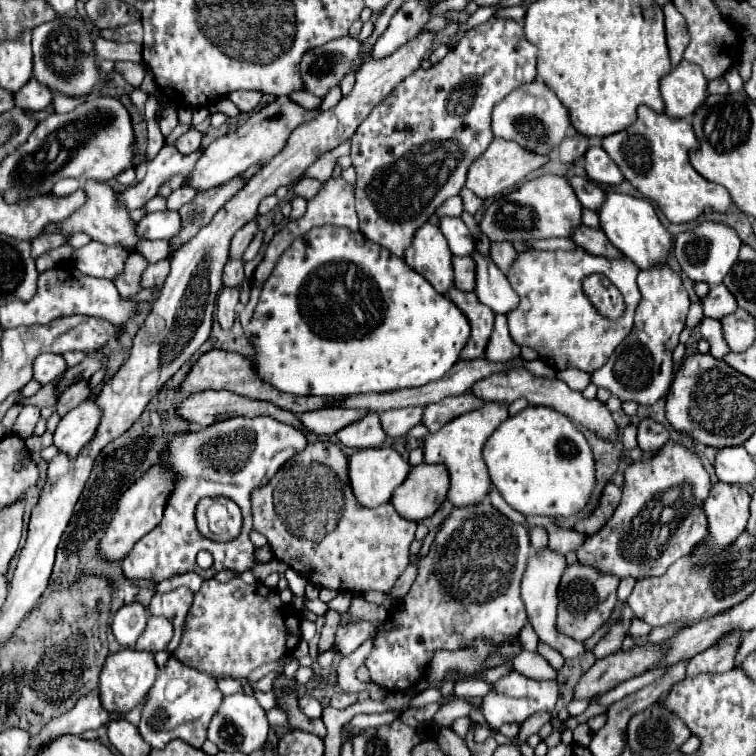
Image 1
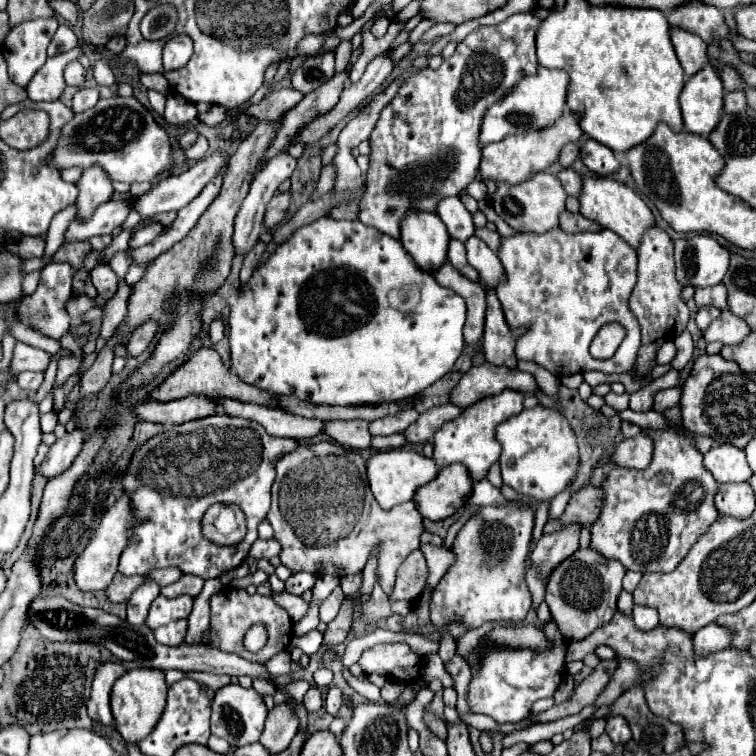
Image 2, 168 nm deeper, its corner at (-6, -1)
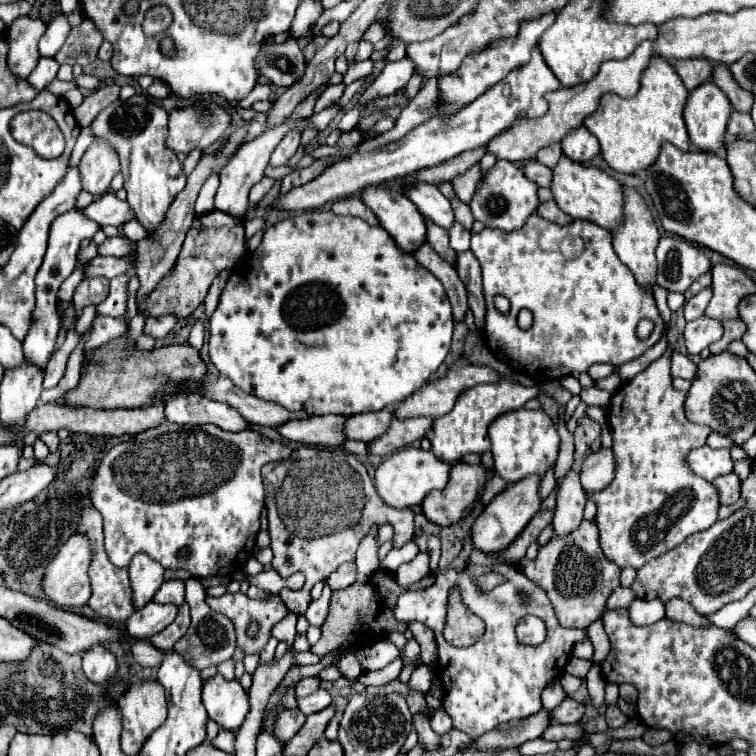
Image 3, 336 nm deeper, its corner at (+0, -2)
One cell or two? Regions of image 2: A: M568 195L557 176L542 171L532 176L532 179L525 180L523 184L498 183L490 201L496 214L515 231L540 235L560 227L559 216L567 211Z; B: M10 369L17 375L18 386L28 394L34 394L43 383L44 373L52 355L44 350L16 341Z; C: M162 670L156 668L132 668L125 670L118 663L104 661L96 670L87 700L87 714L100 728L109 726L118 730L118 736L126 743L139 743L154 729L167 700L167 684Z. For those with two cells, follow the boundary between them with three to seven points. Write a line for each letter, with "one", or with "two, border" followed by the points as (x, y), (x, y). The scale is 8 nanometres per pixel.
A: one
B: two, border (43, 373), (24, 370), (16, 374)
C: two, border (125, 670), (113, 682), (109, 695), (113, 725)

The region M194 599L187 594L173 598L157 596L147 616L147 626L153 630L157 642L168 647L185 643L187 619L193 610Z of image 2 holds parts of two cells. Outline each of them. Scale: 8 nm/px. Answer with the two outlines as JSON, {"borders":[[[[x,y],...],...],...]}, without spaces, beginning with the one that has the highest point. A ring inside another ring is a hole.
{"borders":[[[[187,594],[173,598],[158,595],[150,606],[147,616],[148,628],[154,630],[176,620],[188,619],[193,610],[194,599],[195,597]]],[[[187,619],[176,620],[153,630],[157,642],[168,647],[180,646],[185,643]]]]}

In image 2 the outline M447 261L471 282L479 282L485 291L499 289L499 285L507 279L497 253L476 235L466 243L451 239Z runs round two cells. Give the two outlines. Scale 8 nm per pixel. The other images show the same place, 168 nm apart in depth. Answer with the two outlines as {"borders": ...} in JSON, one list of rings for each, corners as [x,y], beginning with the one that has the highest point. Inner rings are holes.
{"borders":[[[[474,235],[465,243],[467,260],[473,269],[476,269],[481,288],[485,291],[495,291],[504,283],[506,273],[497,253],[493,252],[488,245]]],[[[450,240],[447,261],[452,267],[456,268],[457,272],[471,282],[477,282],[479,275],[477,275],[476,269],[470,266],[467,260],[467,250],[465,243],[460,243],[458,240]]]]}

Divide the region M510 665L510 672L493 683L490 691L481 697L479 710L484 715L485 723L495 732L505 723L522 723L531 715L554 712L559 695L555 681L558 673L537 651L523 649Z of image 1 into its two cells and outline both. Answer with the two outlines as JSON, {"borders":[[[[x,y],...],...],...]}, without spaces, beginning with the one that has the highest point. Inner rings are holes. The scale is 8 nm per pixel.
{"borders":[[[[523,649],[512,659],[510,665],[518,673],[522,673],[522,675],[526,675],[531,679],[536,679],[536,681],[554,681],[558,676],[557,671],[537,651],[530,652]]],[[[511,667],[509,673],[506,673],[496,683],[492,684],[490,691],[481,697],[479,710],[484,715],[485,723],[490,729],[498,732],[505,723],[522,723],[526,718],[537,713],[554,712],[559,695],[557,681],[536,681],[518,673]]]]}

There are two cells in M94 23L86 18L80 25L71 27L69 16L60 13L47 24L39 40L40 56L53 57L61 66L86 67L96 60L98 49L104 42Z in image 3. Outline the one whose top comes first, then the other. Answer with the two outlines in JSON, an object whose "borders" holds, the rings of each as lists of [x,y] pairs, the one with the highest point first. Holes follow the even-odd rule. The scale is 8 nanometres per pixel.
{"borders":[[[[64,13],[54,16],[39,40],[40,56],[54,58],[59,49],[64,46],[70,30],[69,16],[64,15]]],[[[85,18],[80,25],[71,27],[64,46],[53,59],[61,66],[68,64],[86,67],[88,63],[96,60],[98,49],[104,41],[94,23]]]]}

